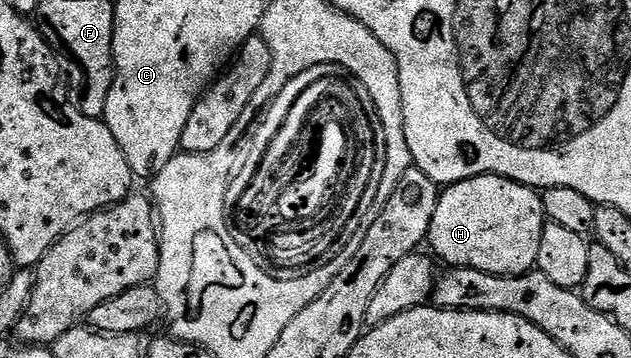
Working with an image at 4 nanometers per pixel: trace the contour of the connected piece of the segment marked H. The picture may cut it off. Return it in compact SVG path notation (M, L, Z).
M481 174L475 178L454 182L439 193L438 203L436 204L436 216L432 216L432 224L430 225L428 246L431 246L429 249L432 251L433 257L438 260L443 258L446 261L445 265L450 268L467 266L468 268L476 268L480 272L488 272L489 274L529 274L531 270L537 267L538 253L540 252L540 236L547 221L546 213L542 210L542 195L535 187L513 182L499 174Z

